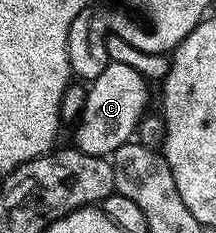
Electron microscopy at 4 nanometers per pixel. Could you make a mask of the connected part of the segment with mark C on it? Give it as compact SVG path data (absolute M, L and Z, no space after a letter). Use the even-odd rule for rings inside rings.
M109 61L96 80L88 83L83 112L72 127L72 145L85 154L103 158L114 154L123 144L134 141L137 127L148 111L145 109L149 106L149 86L135 68Z

